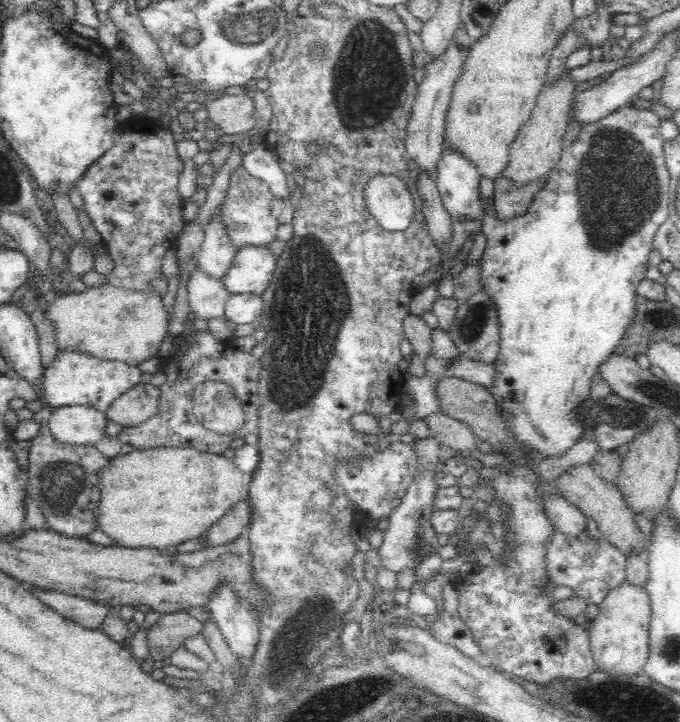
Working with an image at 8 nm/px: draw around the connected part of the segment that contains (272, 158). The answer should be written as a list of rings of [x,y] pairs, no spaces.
[[[262,142],[243,156],[241,164],[246,172],[268,185],[272,196],[288,199],[290,192],[286,185],[286,173],[280,167],[278,159],[273,150]]]

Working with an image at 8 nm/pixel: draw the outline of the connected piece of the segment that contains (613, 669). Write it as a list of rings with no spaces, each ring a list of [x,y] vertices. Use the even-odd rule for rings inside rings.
[[[626,581],[610,591],[598,605],[599,611],[589,628],[590,650],[599,671],[616,675],[638,675],[649,655],[650,599],[645,587]]]

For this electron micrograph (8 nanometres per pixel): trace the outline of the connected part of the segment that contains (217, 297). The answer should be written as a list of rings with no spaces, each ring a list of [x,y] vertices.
[[[196,267],[190,275],[187,292],[191,312],[196,318],[225,319],[225,302],[231,295],[220,279],[214,279]]]

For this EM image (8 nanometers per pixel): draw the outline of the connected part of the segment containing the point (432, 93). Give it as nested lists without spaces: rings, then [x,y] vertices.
[[[458,29],[450,44],[435,61],[428,63],[419,76],[418,92],[413,104],[413,113],[407,126],[407,142],[405,145],[408,157],[435,179],[435,169],[444,150],[444,132],[446,114],[451,101],[451,94],[462,66],[466,62],[473,41],[466,29]]]

